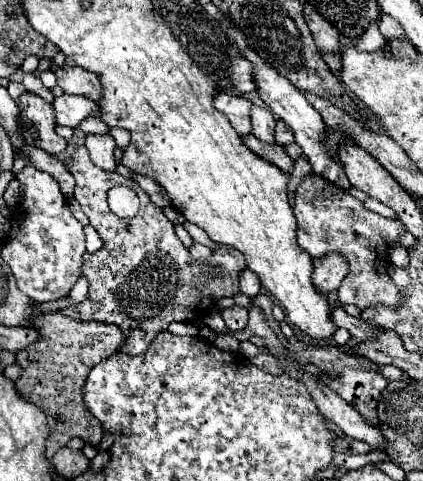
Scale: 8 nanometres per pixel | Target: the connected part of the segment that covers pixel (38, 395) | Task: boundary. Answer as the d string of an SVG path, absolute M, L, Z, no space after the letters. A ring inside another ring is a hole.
M60 312L36 316L34 328L40 330L42 338L16 354L18 364L24 368L22 376L16 380L16 388L26 400L38 404L48 416L50 438L46 456L52 458L56 450L66 446L74 436L80 436L90 444L98 444L102 438L102 426L96 418L92 418L92 414L88 414L88 406L84 406L80 394L84 392L84 382L92 366L116 354L124 344L124 332L112 324L72 320Z

